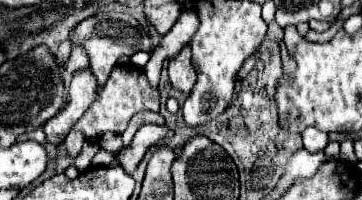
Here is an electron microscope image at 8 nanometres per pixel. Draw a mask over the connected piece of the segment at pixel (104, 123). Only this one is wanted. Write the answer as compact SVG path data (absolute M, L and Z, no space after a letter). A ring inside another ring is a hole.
M113 68L107 84L103 90L99 90L97 100L93 106L89 106L87 114L75 124L75 130L83 130L87 140L97 142L105 132L117 132L123 134L131 116L141 110L159 112L159 88L153 88L143 72L143 68Z

